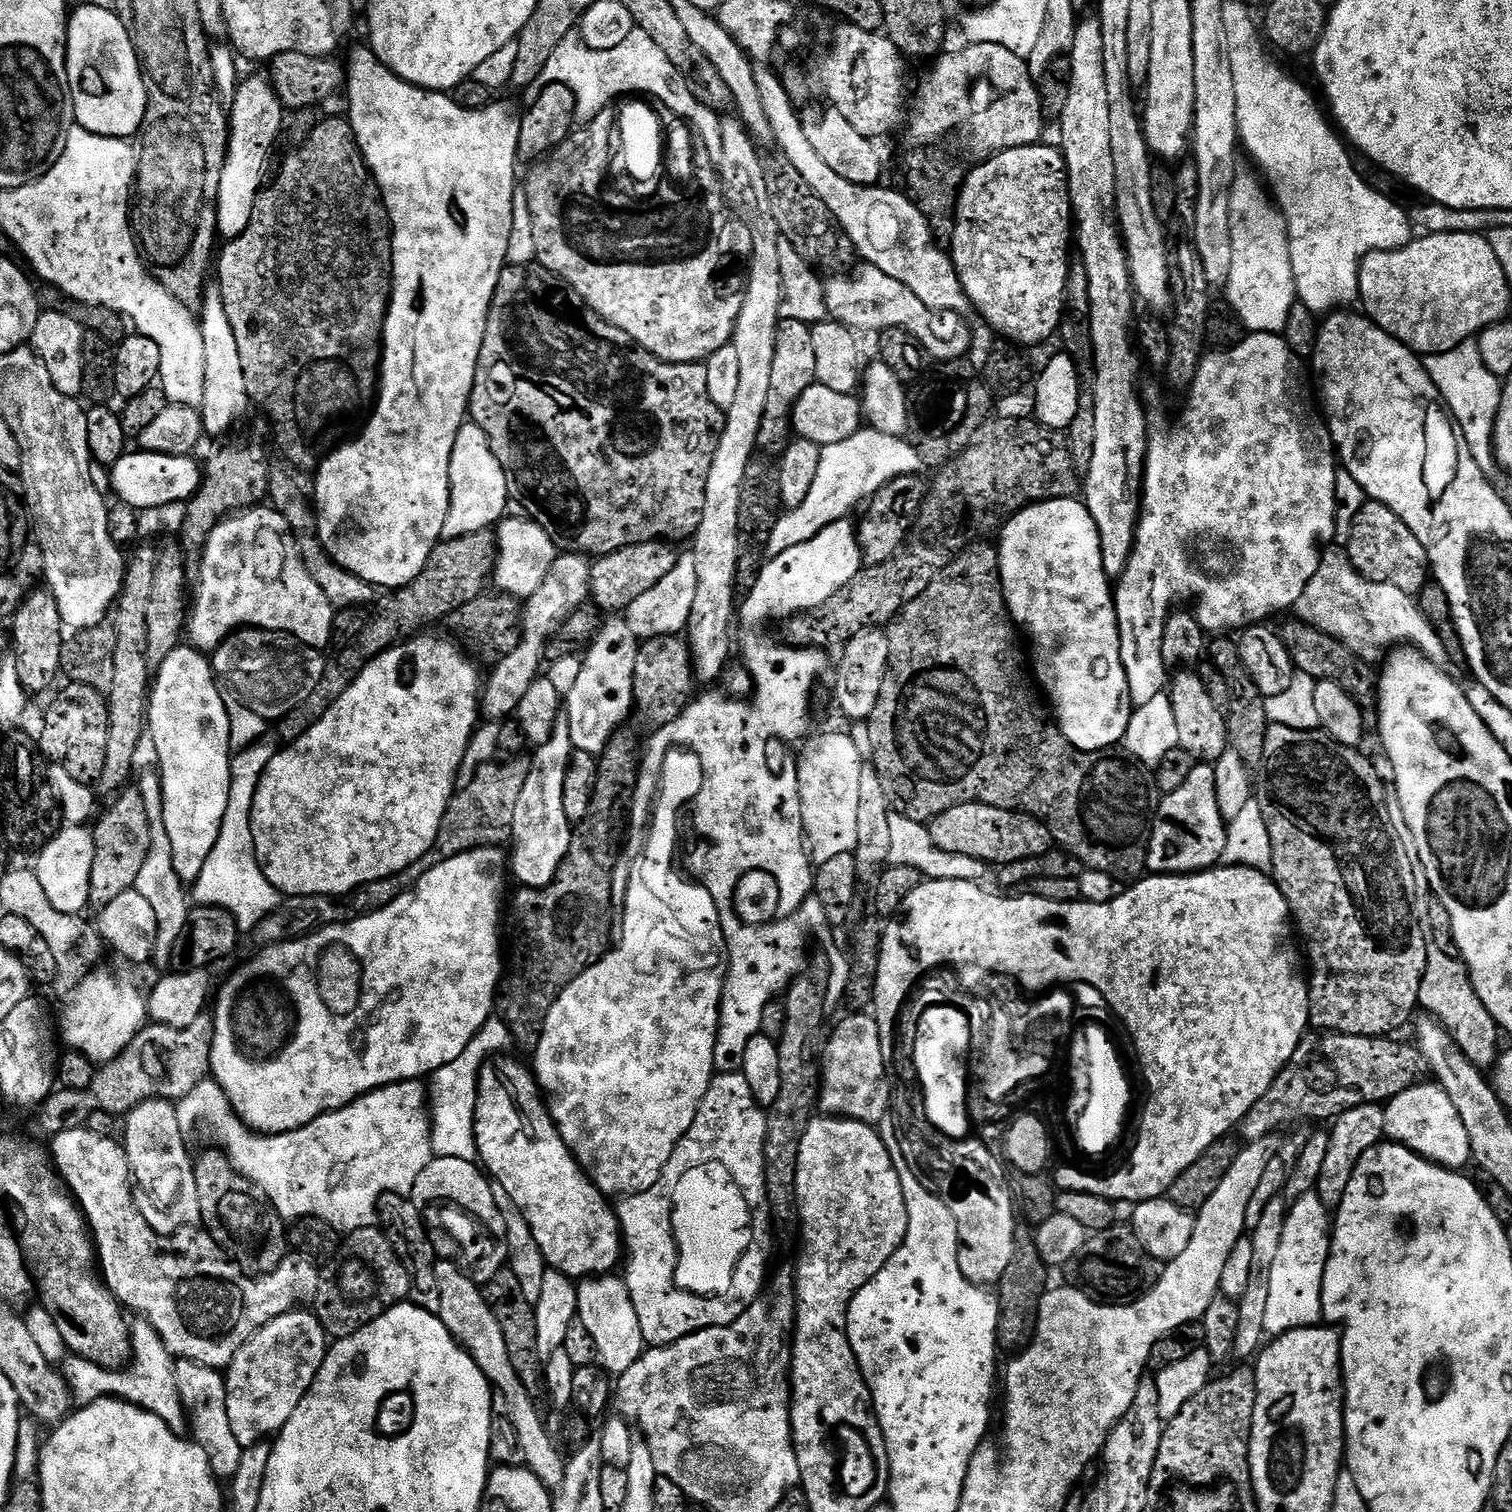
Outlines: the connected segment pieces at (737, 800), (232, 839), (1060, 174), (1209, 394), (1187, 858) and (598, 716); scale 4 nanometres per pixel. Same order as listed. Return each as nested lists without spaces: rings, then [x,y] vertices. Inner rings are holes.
[[[750,633],[744,640],[743,663],[748,675],[752,677],[756,711],[746,704],[748,702],[729,698],[723,693],[697,695],[694,703],[685,708],[677,720],[663,725],[665,735],[660,736],[660,740],[656,742],[648,742],[646,746],[668,748],[668,744],[674,742],[678,748],[687,748],[698,754],[704,771],[702,790],[690,805],[692,836],[696,839],[696,848],[688,852],[687,871],[703,884],[706,890],[710,890],[720,911],[720,925],[724,931],[724,941],[728,944],[728,975],[724,981],[724,994],[720,997],[720,1029],[714,1046],[717,1073],[739,1072],[743,1069],[746,1046],[750,1038],[754,1038],[760,1031],[763,1010],[768,1003],[775,1001],[806,967],[804,939],[807,938],[808,931],[828,924],[826,910],[819,898],[813,894],[815,869],[806,847],[799,779],[795,775],[790,776],[791,774],[776,775],[766,766],[766,733],[769,737],[787,742],[800,740],[807,734],[808,727],[812,724],[811,718],[808,717],[812,691],[815,690],[820,676],[828,672],[828,654],[824,650],[794,648],[783,642],[775,644],[772,640],[764,644],[758,633]],[[754,871],[770,873],[778,883],[778,918],[771,924],[744,924],[742,918],[738,918],[732,901],[740,878]]]
[[[265,738],[251,744],[246,750],[235,753],[230,766],[230,802],[226,806],[226,818],[222,818],[222,830],[202,874],[191,885],[190,896],[197,905],[218,906],[234,917],[241,933],[248,934],[257,928],[270,913],[280,905],[282,893],[262,874],[254,850],[252,833],[252,803],[258,790],[258,782],[276,756],[278,744],[275,739]]]
[[[1047,143],[1032,144],[1028,148],[1011,148],[1005,152],[987,157],[973,172],[969,171],[964,177],[964,187],[960,190],[960,201],[956,204],[956,229],[950,241],[950,255],[952,265],[956,268],[958,278],[968,296],[969,305],[980,311],[980,316],[996,332],[1001,332],[1005,341],[1017,346],[1024,344],[1040,344],[1051,336],[1057,335],[1061,320],[1065,317],[1065,290],[1067,286],[1067,272],[1070,259],[1068,243],[1074,240],[1074,217],[1072,203],[1068,197],[1068,171],[1064,161],[1064,153],[1059,147],[1047,148]]]
[[[1254,332],[1245,335],[1239,344],[1233,344],[1232,347],[1223,350],[1212,350],[1205,355],[1198,366],[1198,374],[1192,383],[1192,389],[1186,393],[1188,405],[1184,408],[1184,413],[1180,416],[1180,421],[1173,426],[1168,421],[1168,416],[1160,408],[1149,407],[1148,414],[1148,456],[1144,459],[1144,490],[1142,493],[1142,509],[1140,512],[1140,522],[1136,527],[1136,544],[1132,548],[1132,553],[1128,559],[1128,566],[1123,575],[1119,577],[1118,583],[1114,588],[1114,599],[1116,601],[1116,617],[1118,618],[1118,630],[1120,631],[1120,653],[1122,654],[1122,666],[1126,670],[1126,678],[1128,679],[1128,689],[1130,690],[1130,698],[1136,708],[1146,706],[1146,702],[1150,702],[1153,698],[1158,698],[1158,694],[1165,691],[1166,688],[1166,669],[1162,658],[1162,634],[1164,627],[1168,621],[1170,613],[1173,611],[1175,600],[1192,600],[1191,607],[1194,609],[1198,622],[1204,627],[1205,633],[1208,634],[1228,634],[1231,628],[1235,630],[1243,630],[1249,626],[1259,625],[1267,616],[1272,616],[1275,612],[1280,612],[1283,608],[1291,609],[1298,602],[1298,598],[1302,598],[1302,590],[1306,590],[1306,586],[1310,582],[1310,578],[1314,578],[1316,571],[1320,569],[1320,554],[1322,551],[1322,543],[1320,540],[1331,541],[1336,534],[1336,473],[1338,471],[1338,453],[1336,445],[1332,443],[1332,431],[1328,429],[1328,425],[1322,415],[1321,409],[1318,407],[1317,401],[1314,399],[1314,392],[1308,389],[1309,377],[1306,375],[1306,364],[1301,357],[1295,356],[1290,350],[1290,346],[1284,341],[1283,335],[1274,332]]]
[[[1211,763],[1198,765],[1195,771],[1178,790],[1174,792],[1168,804],[1164,804],[1164,814],[1156,813],[1160,820],[1160,828],[1156,828],[1156,840],[1152,840],[1152,847],[1148,850],[1147,871],[1152,874],[1165,876],[1182,876],[1194,872],[1203,872],[1217,867],[1224,859],[1228,824],[1222,810],[1218,808],[1218,790],[1216,789],[1216,770]]]
[[[610,614],[601,621],[600,632],[585,651],[584,662],[564,698],[564,712],[572,744],[577,751],[601,755],[607,749],[614,730],[631,710],[633,712],[636,704],[634,666],[637,665],[639,645],[640,641],[623,615]]]

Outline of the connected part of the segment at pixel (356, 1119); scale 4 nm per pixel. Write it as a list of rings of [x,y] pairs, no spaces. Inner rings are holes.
[[[215,1078],[198,1082],[198,1086],[194,1086],[194,1090],[190,1090],[190,1094],[176,1104],[176,1113],[185,1134],[192,1134],[196,1123],[205,1120],[213,1138],[220,1143],[217,1145],[228,1155],[233,1166],[268,1195],[283,1220],[295,1222],[313,1216],[322,1218],[322,1222],[330,1222],[337,1232],[347,1234],[377,1227],[378,1209],[383,1196],[387,1192],[411,1193],[414,1182],[418,1182],[418,1174],[430,1166],[434,1158],[430,1092],[422,1085],[420,1080],[404,1080],[400,1084],[368,1092],[345,1108],[323,1112],[306,1126],[293,1132],[280,1132],[277,1136],[253,1132],[245,1126],[233,1112],[230,1098],[226,1098]]]

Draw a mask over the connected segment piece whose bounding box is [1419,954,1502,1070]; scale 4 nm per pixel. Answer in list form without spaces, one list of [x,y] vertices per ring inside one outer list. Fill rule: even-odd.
[[[1429,955],[1426,970],[1422,974],[1419,1007],[1424,1008],[1427,1015],[1439,1020],[1440,1025],[1451,1034],[1456,1045],[1466,1054],[1466,1058],[1470,1058],[1472,1064],[1481,1070],[1495,1069],[1502,1051],[1501,1029],[1494,1022],[1490,1010],[1482,1006],[1482,998],[1478,998],[1474,990],[1464,961],[1452,956]]]

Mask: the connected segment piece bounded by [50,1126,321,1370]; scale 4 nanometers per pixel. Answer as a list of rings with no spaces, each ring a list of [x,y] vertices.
[[[85,1126],[60,1132],[51,1137],[50,1144],[51,1163],[88,1221],[104,1283],[125,1309],[133,1308],[140,1315],[137,1317],[154,1326],[173,1357],[207,1368],[227,1369],[234,1354],[242,1350],[244,1343],[259,1328],[297,1306],[308,1306],[315,1301],[321,1269],[317,1261],[308,1256],[289,1254],[273,1272],[253,1276],[245,1274],[240,1265],[226,1255],[218,1241],[199,1227],[180,1230],[177,1236],[159,1236],[152,1229],[151,1222],[140,1213],[132,1197],[134,1180],[131,1168],[124,1162],[116,1164],[116,1156],[124,1156],[124,1145],[119,1139],[102,1138],[102,1134],[94,1134]]]

